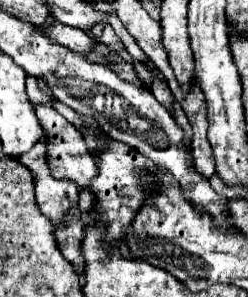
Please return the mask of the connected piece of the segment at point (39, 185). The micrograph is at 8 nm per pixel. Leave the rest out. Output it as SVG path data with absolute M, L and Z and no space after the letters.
M38 141L34 149L30 149L30 153L22 153L18 161L26 165L34 175L36 201L40 205L40 211L52 223L58 223L64 209L68 209L70 205L78 205L78 189L74 187L72 181L62 181L52 177L44 153L46 153L46 145L44 141Z

